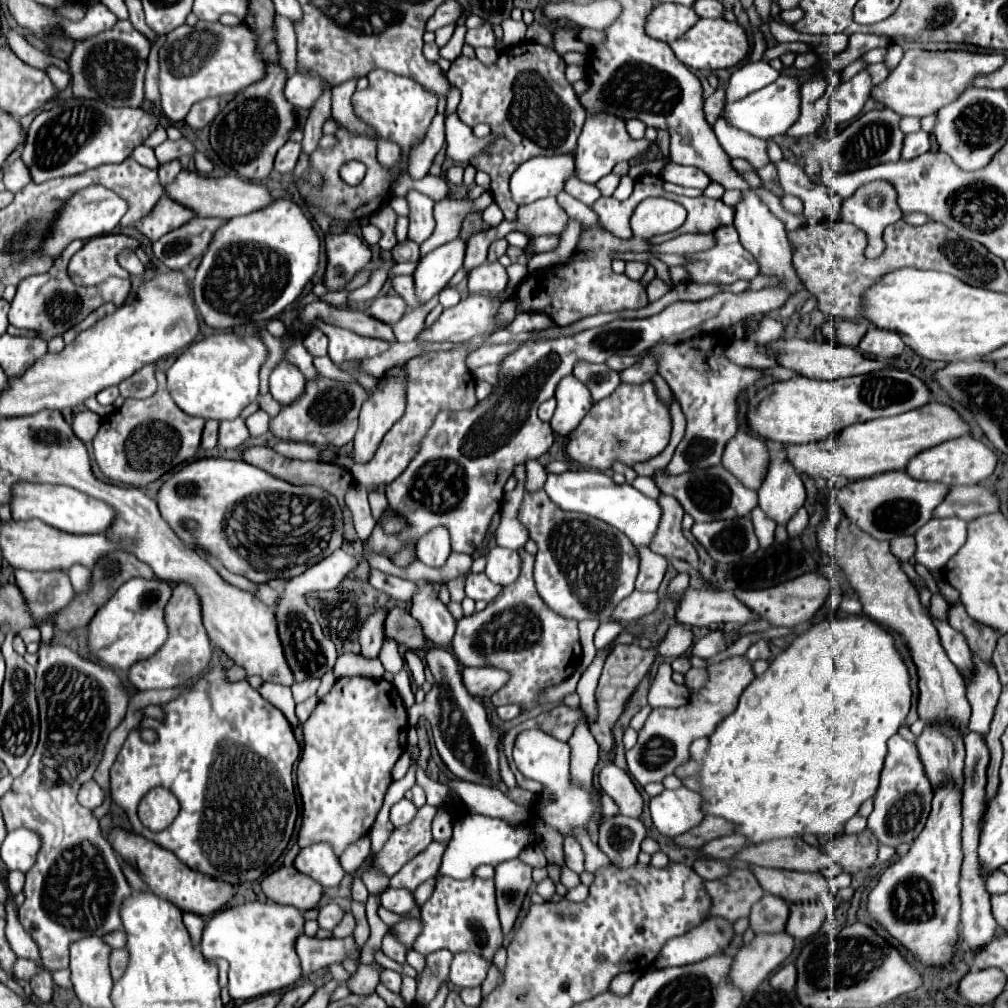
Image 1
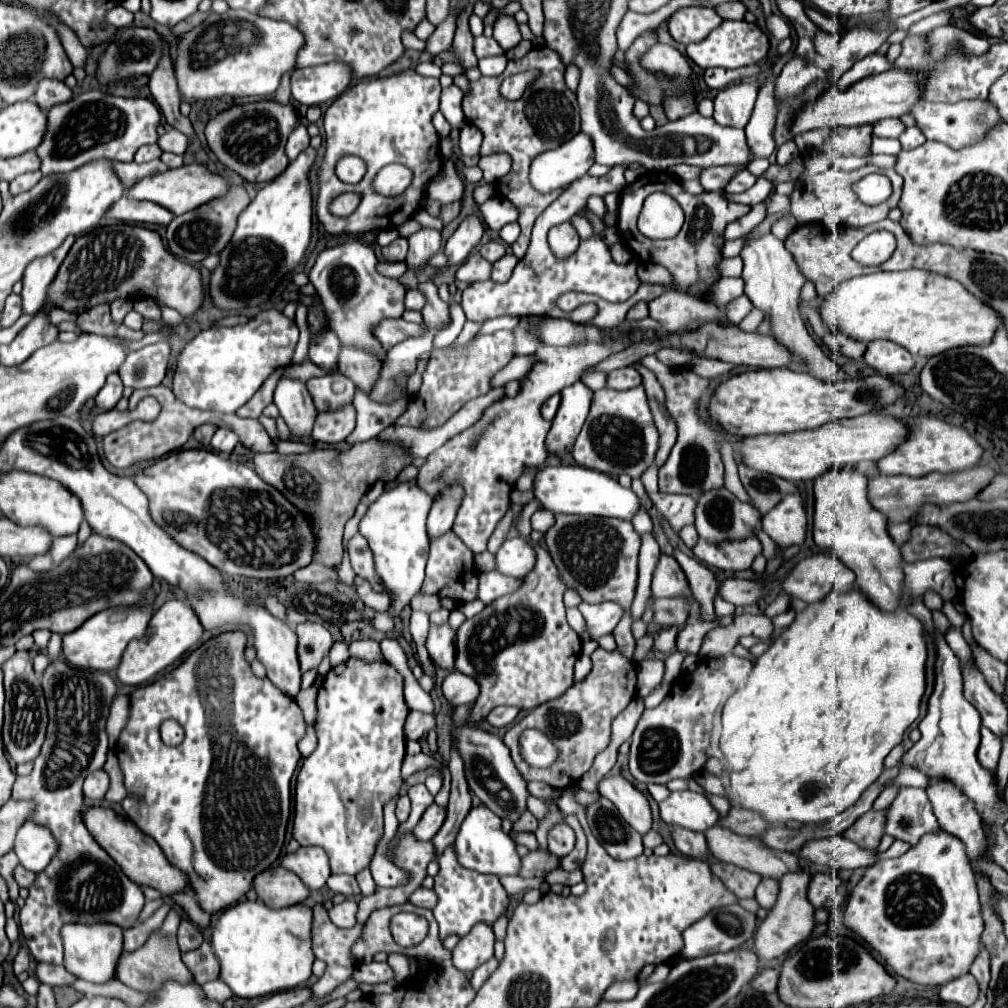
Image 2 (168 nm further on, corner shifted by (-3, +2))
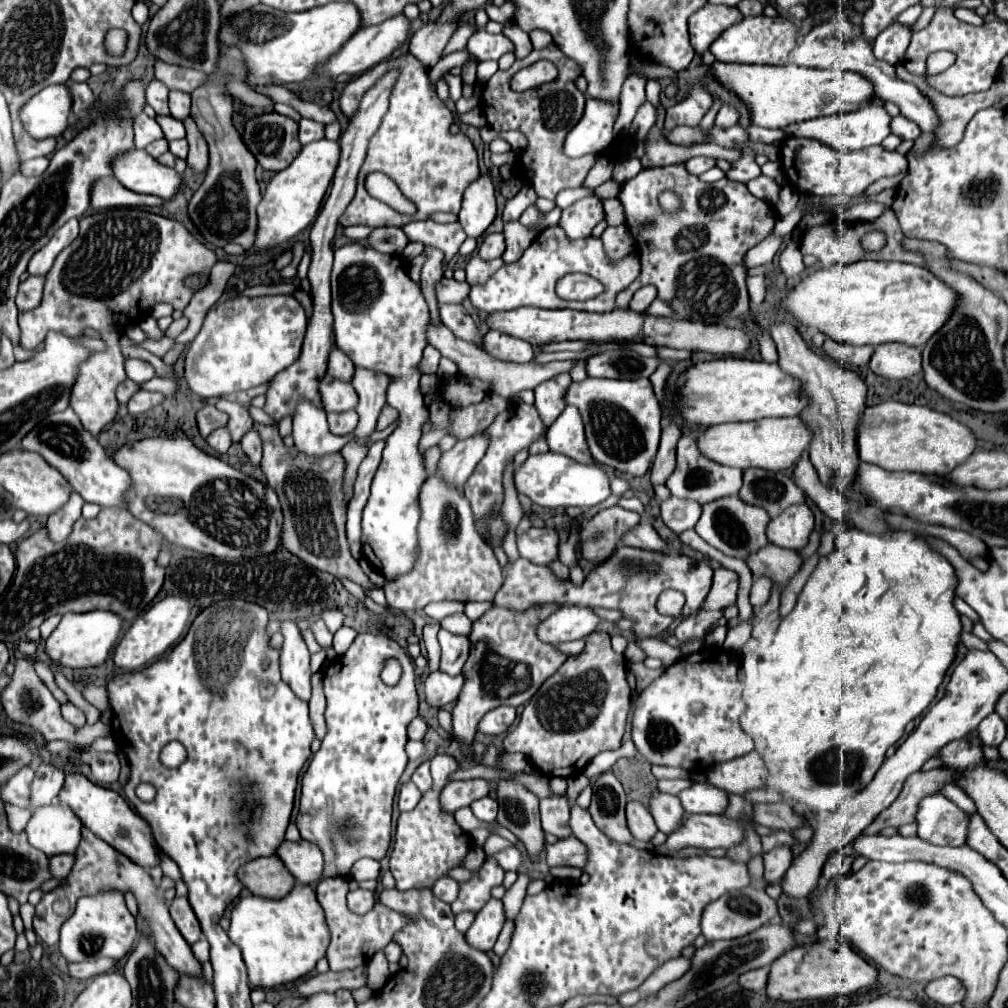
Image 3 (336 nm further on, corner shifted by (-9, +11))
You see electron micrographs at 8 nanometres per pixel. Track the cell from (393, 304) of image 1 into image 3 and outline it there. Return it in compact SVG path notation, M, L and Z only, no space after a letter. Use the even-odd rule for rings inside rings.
M441 278L441 282L437 284L437 300L439 304L463 304L463 300L467 300L469 296L469 288L471 286L467 282Z

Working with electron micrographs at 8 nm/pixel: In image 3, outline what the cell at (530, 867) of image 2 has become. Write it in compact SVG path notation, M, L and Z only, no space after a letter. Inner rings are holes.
M575 836L557 840L555 844L545 848L545 860L549 866L575 866L575 868L585 868L587 860L589 860L589 852L587 846L577 840Z

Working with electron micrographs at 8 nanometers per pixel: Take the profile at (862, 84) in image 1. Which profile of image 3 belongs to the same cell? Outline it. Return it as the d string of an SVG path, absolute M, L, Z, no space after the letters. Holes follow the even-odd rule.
M893 22L873 42L873 54L875 54L875 58L883 58L885 62L895 66L895 64L903 62L903 54L907 50L909 42L911 42L911 26Z

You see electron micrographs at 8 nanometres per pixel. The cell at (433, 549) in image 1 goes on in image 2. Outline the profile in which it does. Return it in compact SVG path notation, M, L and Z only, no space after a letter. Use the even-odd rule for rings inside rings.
M453 487L451 493L445 491L443 497L437 497L437 499L433 501L433 507L431 507L429 519L427 519L427 533L429 533L429 539L435 539L435 537L439 537L439 535L451 531L461 497L463 497L463 491Z

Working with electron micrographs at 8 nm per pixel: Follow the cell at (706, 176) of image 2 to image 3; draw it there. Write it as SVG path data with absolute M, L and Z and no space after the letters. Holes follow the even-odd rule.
M743 150L743 158L733 162L733 168L727 172L729 180L743 182L743 184L747 184L749 180L753 180L757 176L761 176L761 168L755 162L755 152L753 150Z

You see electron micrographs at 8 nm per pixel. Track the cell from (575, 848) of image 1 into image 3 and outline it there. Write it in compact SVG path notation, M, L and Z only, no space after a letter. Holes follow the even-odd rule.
M547 796L541 798L539 802L541 810L541 824L543 830L549 834L555 834L557 838L569 838L571 828L569 828L569 800L567 796Z

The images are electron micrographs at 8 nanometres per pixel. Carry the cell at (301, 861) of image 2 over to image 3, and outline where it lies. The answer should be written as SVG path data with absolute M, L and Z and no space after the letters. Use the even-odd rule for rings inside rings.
M283 840L275 854L285 864L289 874L293 874L295 882L313 884L321 880L323 854L315 844L305 840L299 840L299 842Z

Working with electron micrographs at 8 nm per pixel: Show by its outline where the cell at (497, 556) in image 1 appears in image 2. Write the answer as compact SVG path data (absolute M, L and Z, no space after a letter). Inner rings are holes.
M513 537L503 541L495 559L499 573L523 579L535 565L535 551L521 537Z

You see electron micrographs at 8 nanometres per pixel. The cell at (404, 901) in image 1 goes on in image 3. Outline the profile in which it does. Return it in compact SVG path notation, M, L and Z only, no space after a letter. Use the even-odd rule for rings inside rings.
M445 876L445 878L441 878L441 880L437 880L435 884L433 884L433 892L435 892L435 896L439 896L443 902L453 902L457 896L459 896L459 882L457 880L453 880L453 878L449 878L449 876Z

